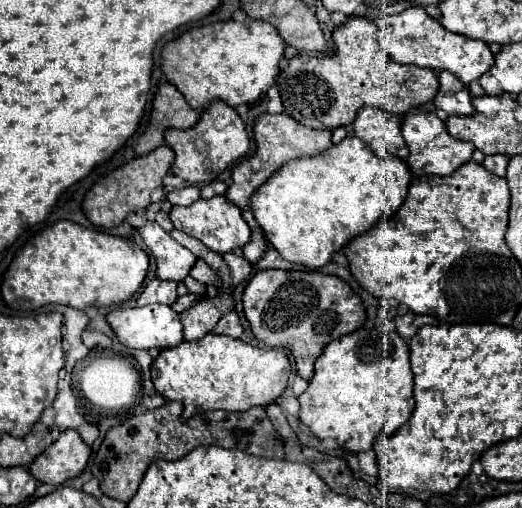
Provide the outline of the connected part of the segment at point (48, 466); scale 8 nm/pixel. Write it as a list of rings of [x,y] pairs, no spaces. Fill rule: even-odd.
[[[62,430],[60,438],[48,446],[28,468],[28,472],[44,484],[62,484],[84,472],[90,458],[90,446],[76,430]]]

